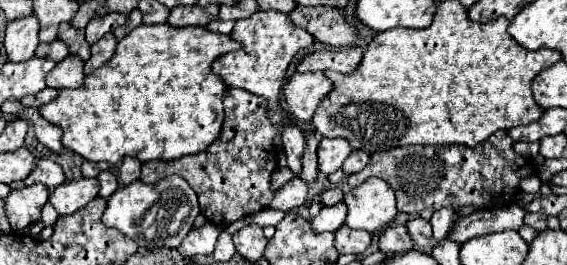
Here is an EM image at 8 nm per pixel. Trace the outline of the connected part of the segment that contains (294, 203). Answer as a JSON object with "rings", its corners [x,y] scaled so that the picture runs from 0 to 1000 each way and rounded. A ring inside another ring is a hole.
{"rings":[[[517,672],[513,687],[506,687],[503,702],[496,702],[485,725],[485,747],[478,755],[474,785],[510,800],[510,792],[538,770],[538,755],[541,755],[541,694],[527,672]]]}

